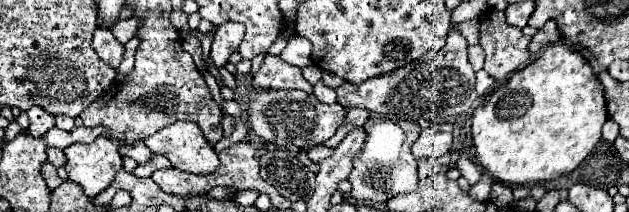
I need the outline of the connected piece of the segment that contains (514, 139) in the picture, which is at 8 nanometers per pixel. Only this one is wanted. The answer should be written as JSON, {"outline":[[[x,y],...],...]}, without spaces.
{"outline":[[[553,44],[535,62],[513,72],[505,84],[507,86],[487,96],[473,112],[473,146],[485,172],[513,186],[533,186],[573,172],[597,146],[601,128],[609,118],[603,84],[583,54],[567,44]]]}

